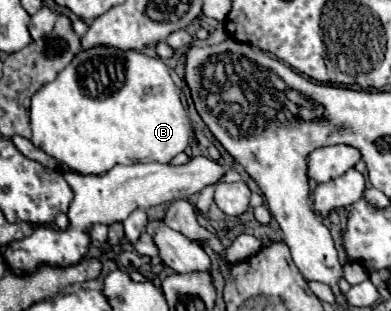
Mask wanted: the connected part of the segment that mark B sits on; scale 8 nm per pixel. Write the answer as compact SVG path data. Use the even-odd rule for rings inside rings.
M92 48L74 56L74 60L64 68L58 78L46 84L40 92L32 96L30 106L32 138L30 142L54 156L58 162L68 164L80 174L102 176L116 164L136 164L136 162L160 162L168 164L176 154L184 152L190 144L192 126L186 110L180 102L178 90L166 64L160 58L152 58L144 52L122 52L114 48ZM106 62L118 62L118 82L108 80Z

